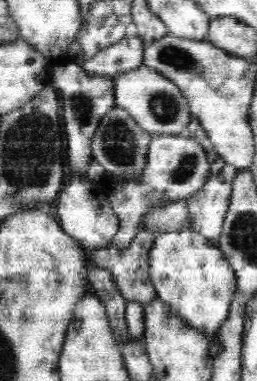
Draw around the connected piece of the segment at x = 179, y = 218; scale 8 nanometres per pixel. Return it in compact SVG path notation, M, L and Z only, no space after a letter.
M176 201L152 210L144 218L143 229L154 234L190 230L190 213L186 201Z

